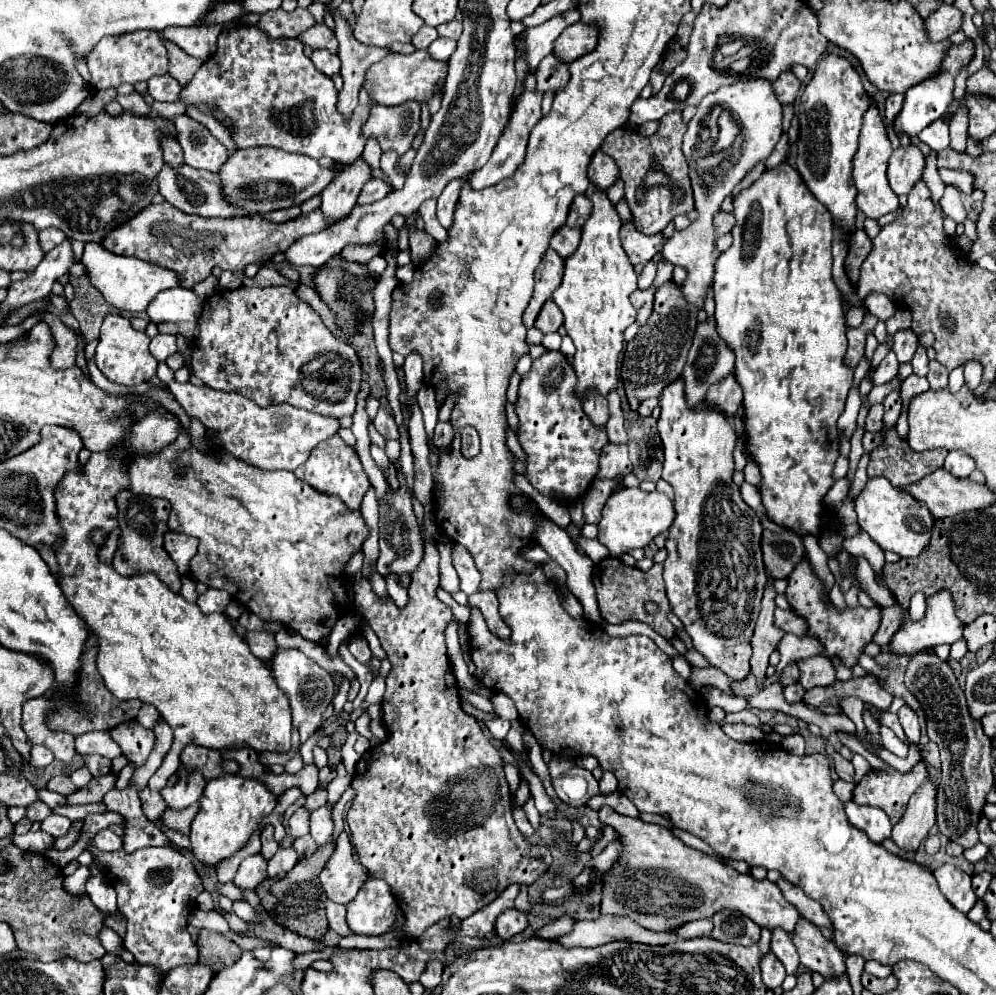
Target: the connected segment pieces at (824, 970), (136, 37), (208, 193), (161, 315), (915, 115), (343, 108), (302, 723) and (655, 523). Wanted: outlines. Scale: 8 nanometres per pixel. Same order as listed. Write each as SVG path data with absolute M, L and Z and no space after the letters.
M806 917L798 919L798 929L794 929L794 933L790 937L798 949L800 963L806 969L818 971L826 979L846 971L844 953L834 945L834 941L828 941L822 935L820 927L816 927Z
M134 31L122 33L118 37L104 37L86 57L90 69L90 87L98 91L106 91L112 87L116 89L122 83L134 85L138 81L148 81L154 75L168 73L168 51L164 47L164 39L154 31Z
M162 165L158 173L158 193L176 209L200 217L242 217L242 209L234 209L228 203L224 203L222 191L220 191L220 177L216 173L206 173L198 171L190 165L180 165L174 169L172 165Z
M168 289L160 293L150 305L148 315L152 323L166 321L198 321L202 315L202 299L192 289Z
M966 39L960 45L950 45L950 49L946 49L946 53L944 53L944 61L942 61L938 73L934 77L926 79L926 83L918 83L918 85L914 85L914 87L910 87L906 91L906 95L904 95L904 107L902 107L900 115L896 117L894 129L912 137L912 135L918 135L932 121L936 121L938 117L942 117L948 111L950 99L954 99L952 91L954 91L954 79L956 79L956 75L964 67L968 67L968 63L972 59L974 59L974 41L972 39Z
M334 11L334 21L336 21L336 39L340 43L338 47L338 57L342 61L342 79L344 79L344 89L340 91L340 101L338 101L338 111L344 115L350 115L356 105L358 105L358 91L364 81L364 73L370 65L382 61L388 55L394 55L390 49L382 47L370 47L362 45L356 41L352 35L350 25Z
M280 649L272 657L272 665L274 665L272 675L274 675L278 687L286 693L286 697L290 701L292 723L300 733L300 741L304 743L322 725L322 715L334 697L334 681L328 671L324 671L320 665L316 665L312 659L308 659L298 649Z
M622 489L606 501L602 509L602 521L598 523L598 541L608 547L612 557L622 557L630 549L646 547L658 533L668 531L674 521L672 501L658 491L644 493L642 489Z

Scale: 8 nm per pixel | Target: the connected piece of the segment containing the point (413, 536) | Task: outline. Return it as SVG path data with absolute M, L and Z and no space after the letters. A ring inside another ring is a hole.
M394 461L394 465L398 467L398 479L400 479L402 487L398 493L388 493L386 501L380 503L380 557L378 557L376 565L388 565L390 573L412 577L414 569L418 569L418 565L422 563L424 541L420 535L418 519L412 511L412 501L410 501L408 487L406 487L402 471L400 471L400 463Z

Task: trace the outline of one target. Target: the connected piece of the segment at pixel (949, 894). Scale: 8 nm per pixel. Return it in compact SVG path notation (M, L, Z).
M956 865L938 867L934 871L934 877L938 881L942 895L960 913L968 913L974 907L974 903L978 901L978 897L974 895L974 889L972 889L972 877L968 873L964 873L962 869L958 869Z

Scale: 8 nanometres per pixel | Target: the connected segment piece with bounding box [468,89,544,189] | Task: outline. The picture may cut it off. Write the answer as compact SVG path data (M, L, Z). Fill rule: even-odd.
M528 89L522 91L522 97L518 97L518 105L514 105L510 123L506 125L502 137L498 139L490 161L488 161L482 169L478 169L478 171L474 171L474 173L470 175L468 181L470 181L470 187L472 187L472 189L484 189L484 187L488 187L488 185L500 183L502 179L510 177L510 175L520 167L520 163L524 161L524 153L526 153L530 129L538 123L538 119L542 119L542 95L544 95L544 93L538 93L538 91L528 91Z

